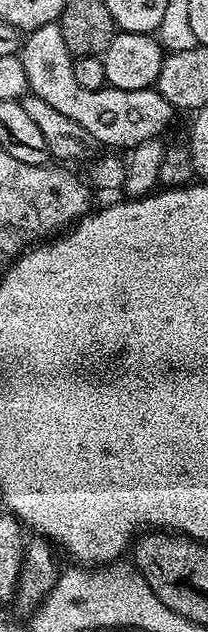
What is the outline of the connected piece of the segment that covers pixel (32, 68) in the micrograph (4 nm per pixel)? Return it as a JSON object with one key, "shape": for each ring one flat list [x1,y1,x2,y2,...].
{"shape":[[59,23,43,24,31,29,23,37,18,55,26,74,28,92,42,98,46,106,54,106,54,110,78,122,78,126,82,126,82,130,86,130,86,134,90,134,97,145,109,144,112,147,109,149,112,150,131,150,147,139,161,135,164,124,160,121,160,116,170,112,166,98,162,98,155,87,150,87,134,90,130,98,120,98,124,100,104,100,103,91,95,92,78,86,72,69,73,57,69,55,66,43,63,42]]}

